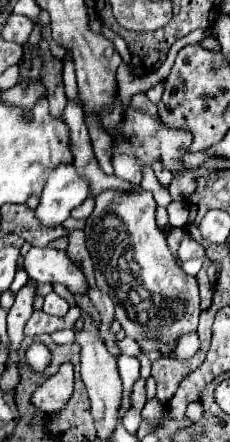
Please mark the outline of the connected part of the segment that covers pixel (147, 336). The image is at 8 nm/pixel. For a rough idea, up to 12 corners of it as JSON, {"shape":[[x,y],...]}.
{"shape":[[104,190],[96,282],[144,352],[198,328],[200,296],[152,192]]}

